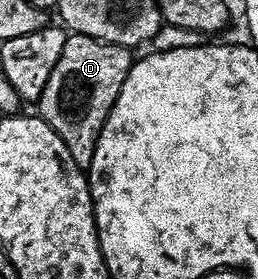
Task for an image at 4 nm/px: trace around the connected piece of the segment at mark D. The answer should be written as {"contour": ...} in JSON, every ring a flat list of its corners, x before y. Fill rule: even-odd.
{"contour":[[82,33,66,36,63,55,47,81,39,102,39,115,52,127,55,135,63,139,71,159,80,169,88,170,95,155,97,140,103,123,113,109,115,99,131,71,135,57,123,45,109,45]]}

